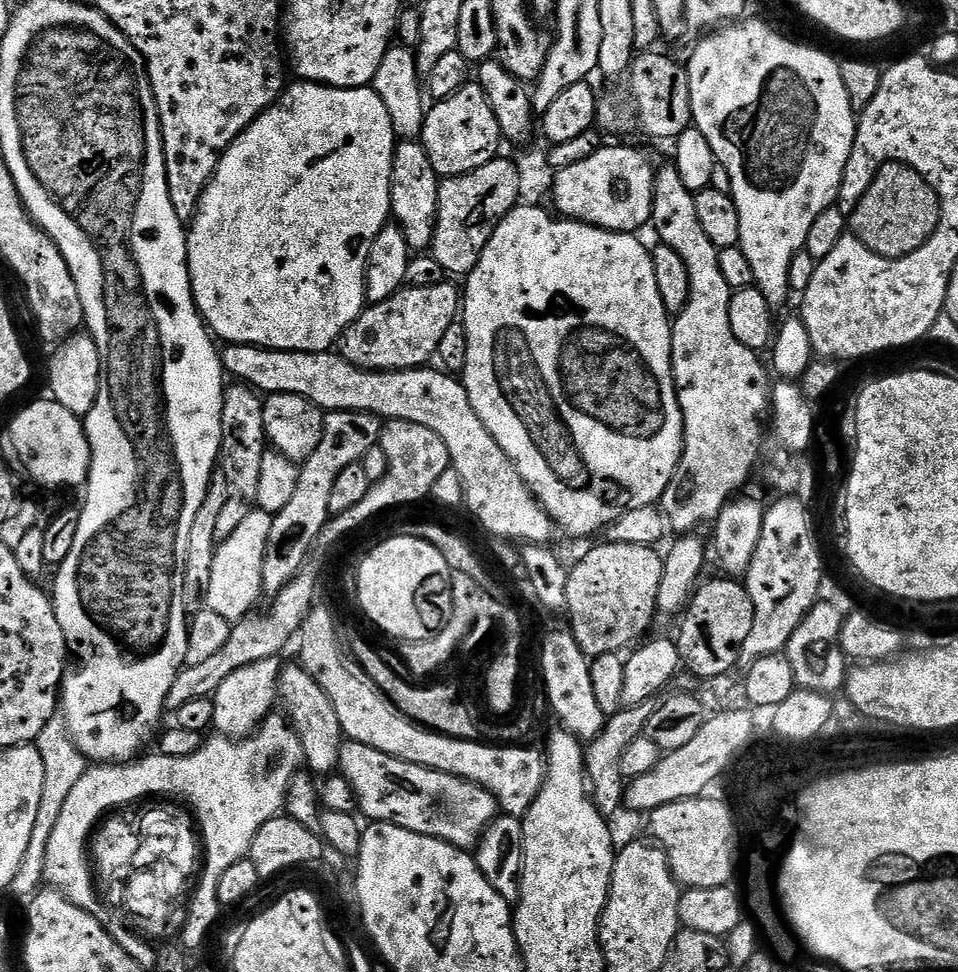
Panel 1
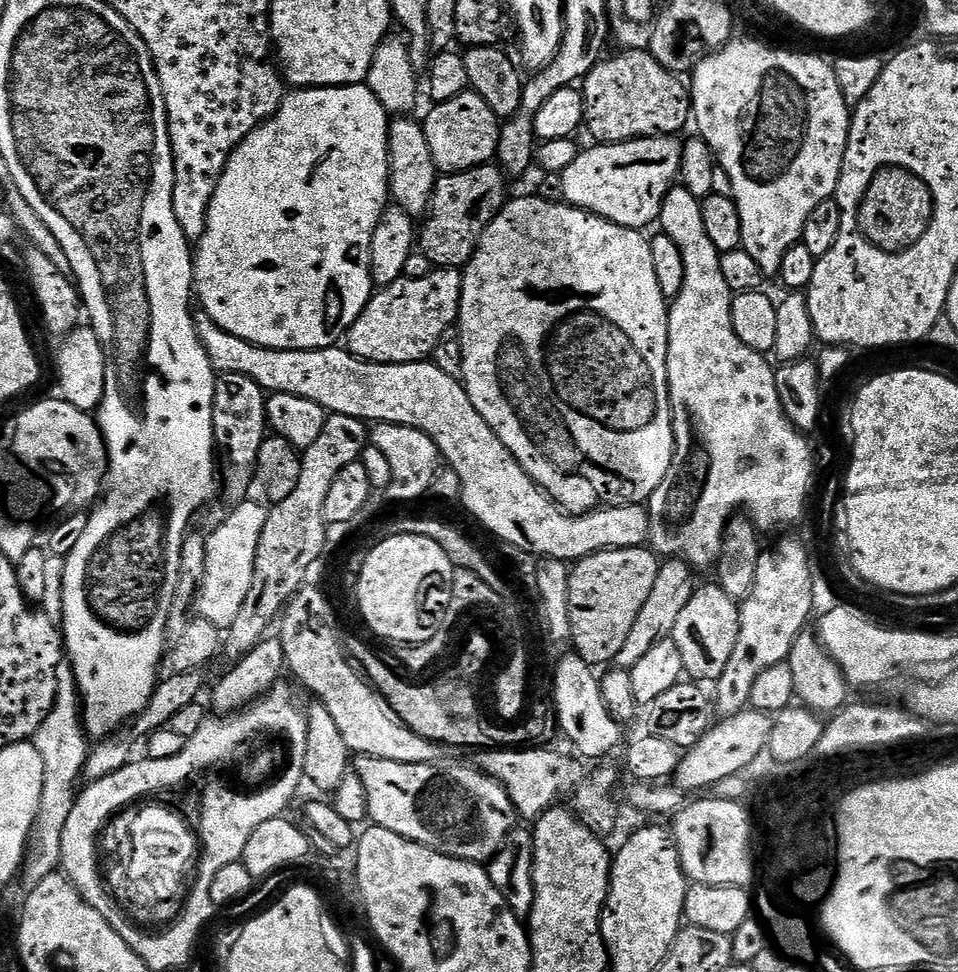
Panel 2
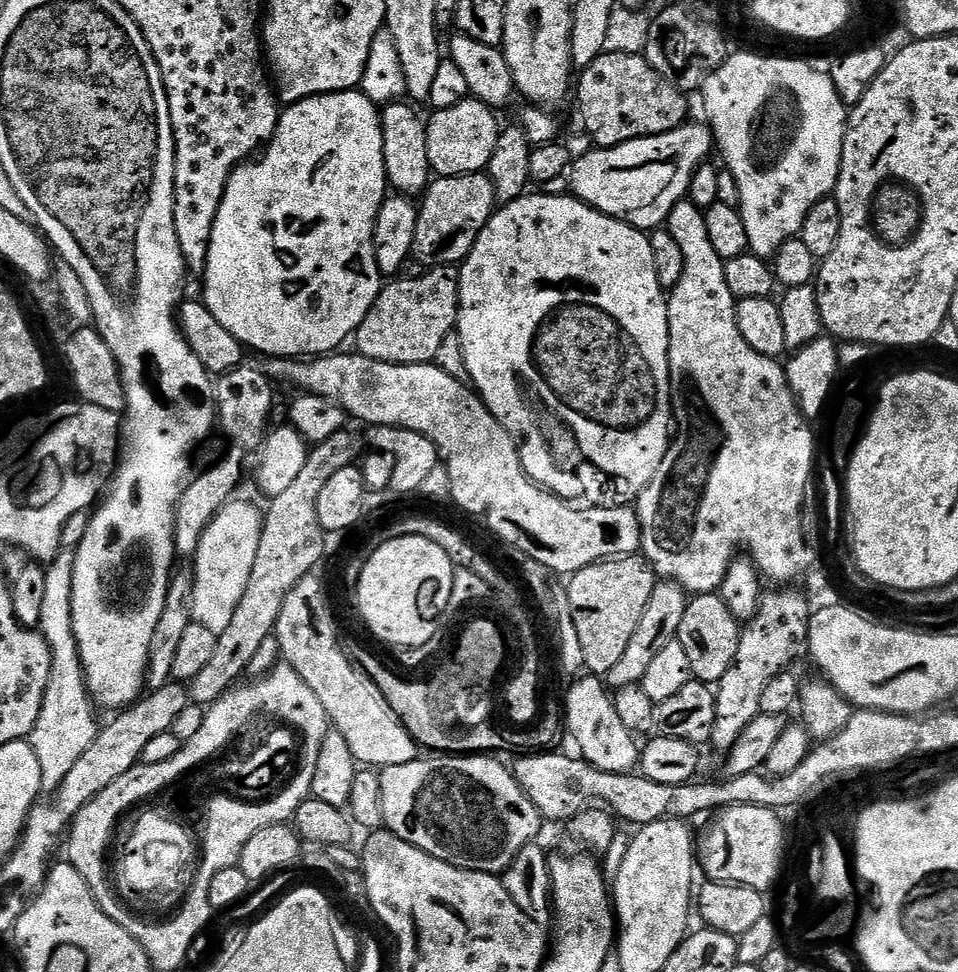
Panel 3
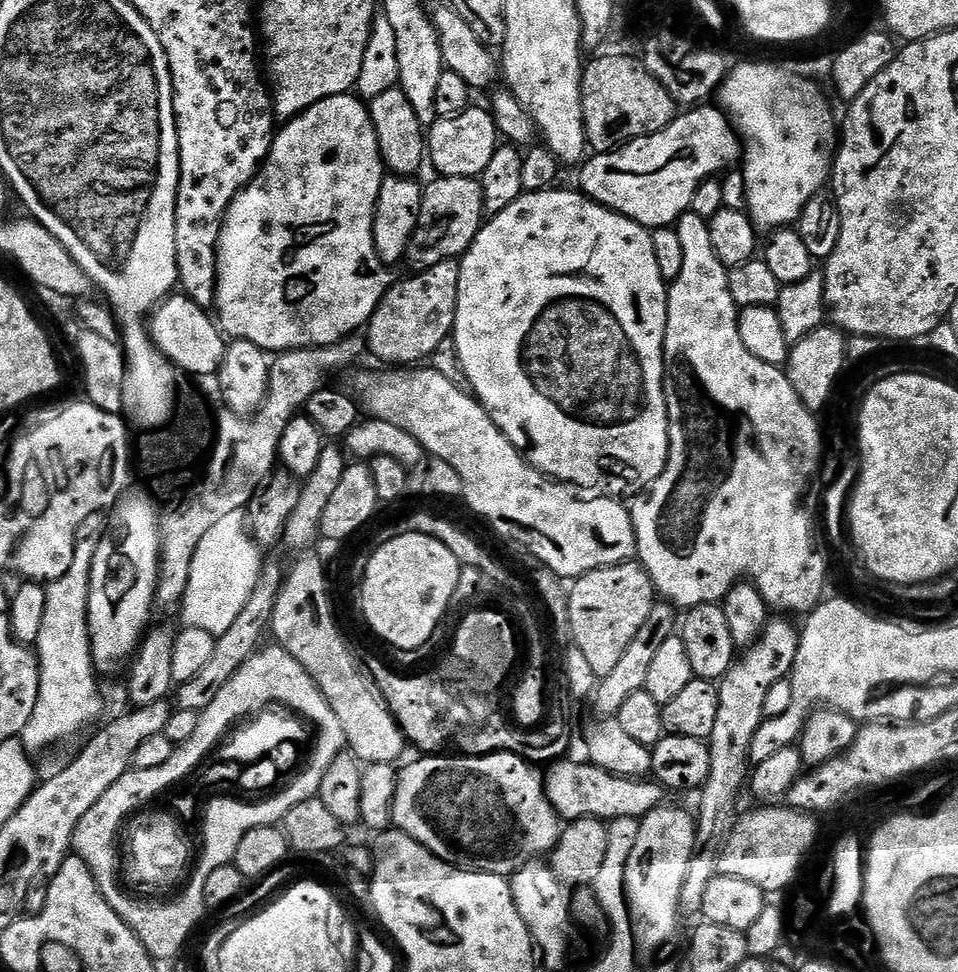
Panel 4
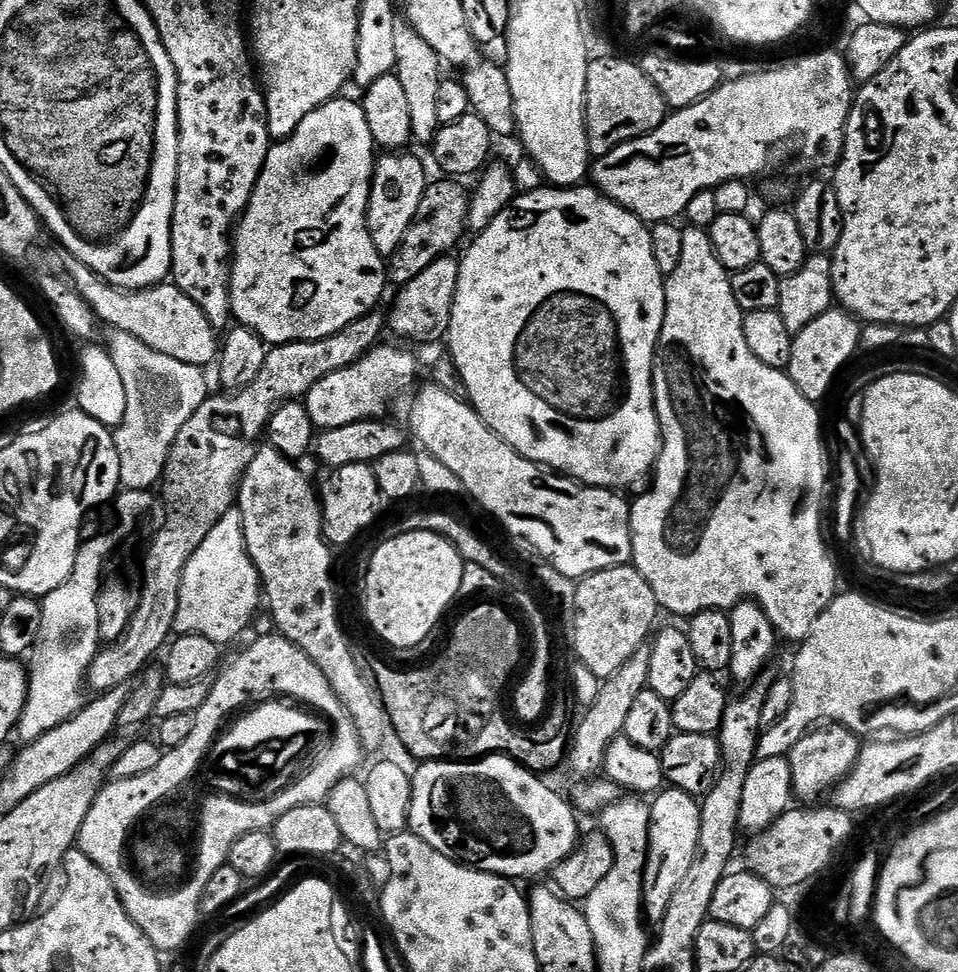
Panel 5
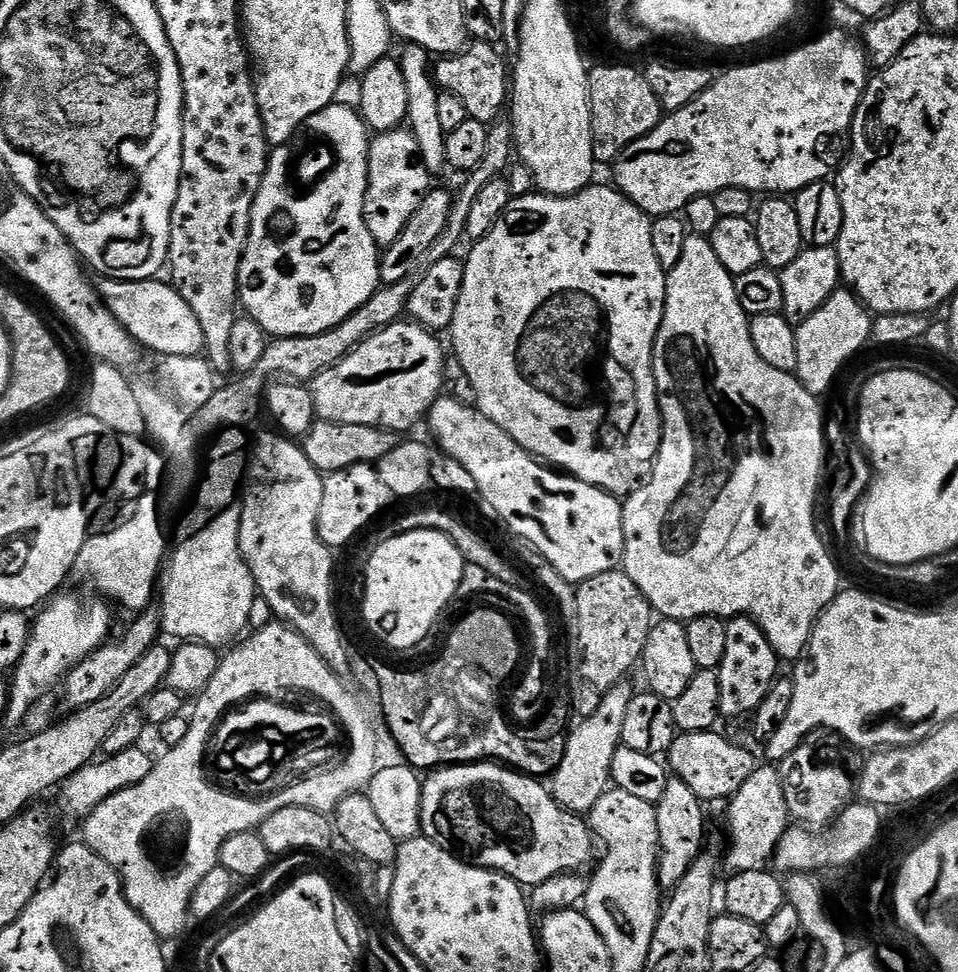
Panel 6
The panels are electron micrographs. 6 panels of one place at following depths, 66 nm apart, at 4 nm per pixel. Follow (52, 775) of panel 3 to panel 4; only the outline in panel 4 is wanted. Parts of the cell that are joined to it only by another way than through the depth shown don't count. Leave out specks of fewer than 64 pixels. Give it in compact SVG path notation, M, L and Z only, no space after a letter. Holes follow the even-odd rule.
M79 543L69 570L46 586L45 617L34 645L40 666L38 701L20 737L30 752L76 735L84 726L96 721L102 712L88 626L89 574L94 552L93 543Z

